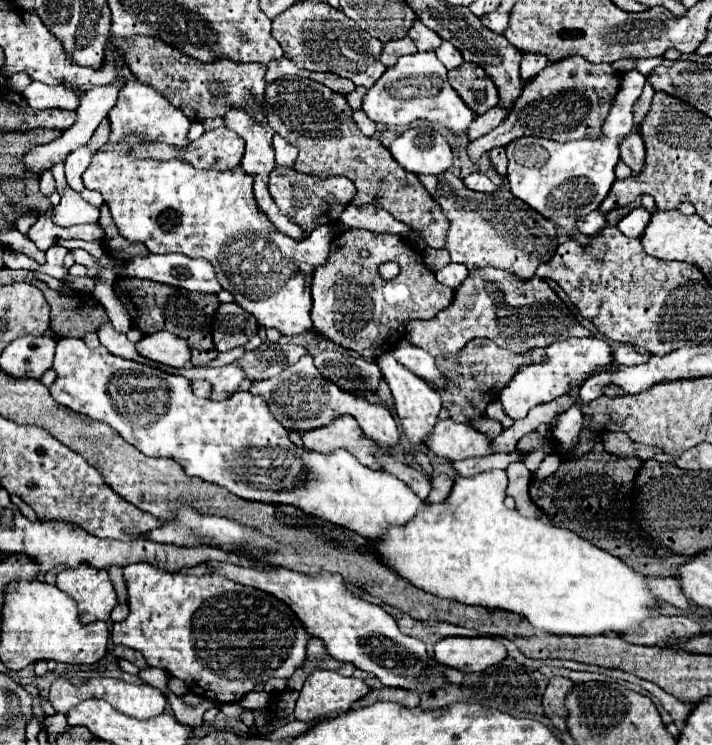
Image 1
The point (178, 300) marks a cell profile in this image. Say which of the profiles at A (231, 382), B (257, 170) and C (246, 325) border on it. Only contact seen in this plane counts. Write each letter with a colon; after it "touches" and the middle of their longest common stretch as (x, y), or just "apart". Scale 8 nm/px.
A: touches (198, 366)
B: apart
C: touches (212, 327)

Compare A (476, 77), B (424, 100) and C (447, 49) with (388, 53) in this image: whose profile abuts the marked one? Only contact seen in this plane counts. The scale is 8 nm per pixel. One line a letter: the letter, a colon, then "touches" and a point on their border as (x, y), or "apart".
A: apart
B: touches (400, 57)
C: apart

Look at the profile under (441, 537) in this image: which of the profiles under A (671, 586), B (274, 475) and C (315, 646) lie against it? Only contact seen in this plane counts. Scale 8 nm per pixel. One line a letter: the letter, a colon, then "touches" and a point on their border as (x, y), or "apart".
A: touches (654, 594)
B: touches (401, 524)
C: apart

